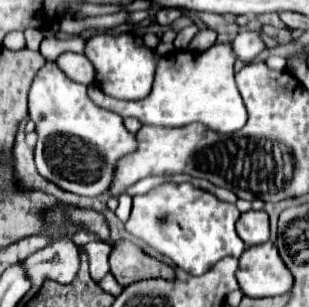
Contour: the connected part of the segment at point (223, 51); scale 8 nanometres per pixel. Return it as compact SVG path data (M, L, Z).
M217 43L203 53L195 51L175 51L171 55L157 57L155 81L151 93L141 101L121 101L113 99L95 85L89 85L89 97L101 109L119 113L121 117L137 117L143 125L161 127L183 127L189 123L203 123L219 133L233 133L247 123L247 111L241 95L237 95L235 85L235 65L237 57L231 43Z

